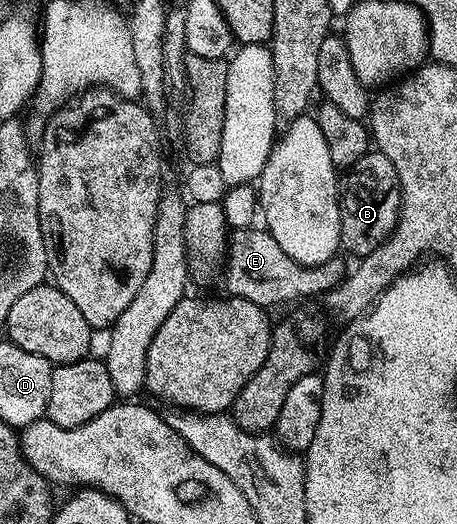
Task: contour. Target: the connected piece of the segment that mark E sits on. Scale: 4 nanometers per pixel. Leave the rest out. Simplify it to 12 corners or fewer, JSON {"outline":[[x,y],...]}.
{"outline":[[266,228],[232,229],[226,293],[264,308],[334,290],[336,256],[302,266]]}

